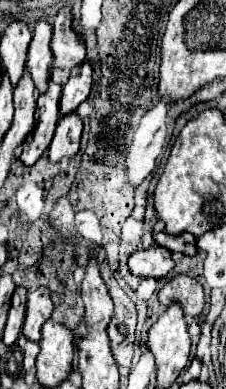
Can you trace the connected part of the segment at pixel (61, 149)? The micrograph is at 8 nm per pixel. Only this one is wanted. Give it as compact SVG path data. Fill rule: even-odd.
M64 115L58 121L54 139L48 147L48 161L60 163L62 159L72 159L80 149L80 135L82 135L82 121L74 115Z

